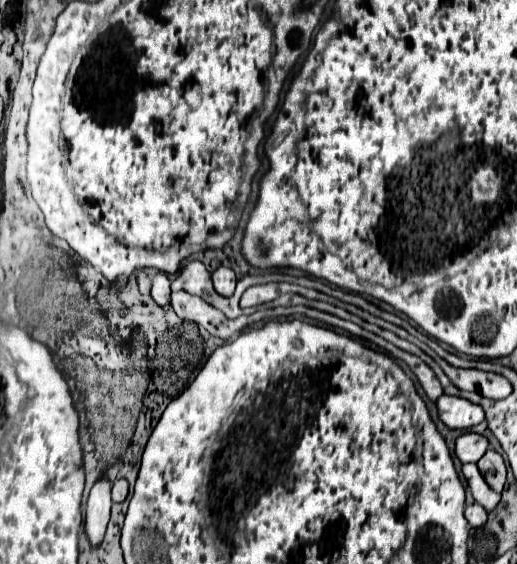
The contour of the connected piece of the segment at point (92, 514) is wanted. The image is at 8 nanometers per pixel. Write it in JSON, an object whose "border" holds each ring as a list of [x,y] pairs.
{"border":[[[101,476],[89,494],[87,500],[87,514],[85,514],[85,530],[89,536],[89,542],[93,546],[101,544],[107,522],[109,522],[109,510],[111,510],[111,480]]]}

